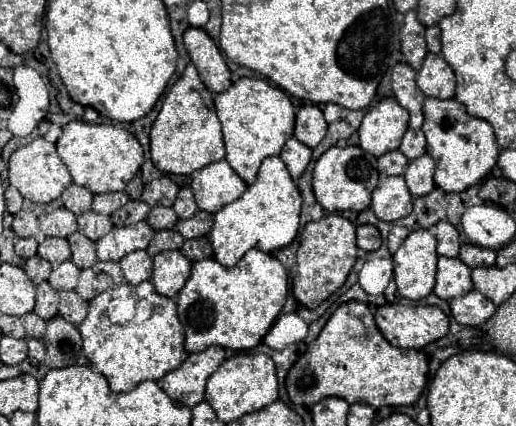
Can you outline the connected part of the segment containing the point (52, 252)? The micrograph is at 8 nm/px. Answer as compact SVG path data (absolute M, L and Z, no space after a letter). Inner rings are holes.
M43 238L39 242L37 254L51 264L59 264L71 258L71 248L65 238Z

